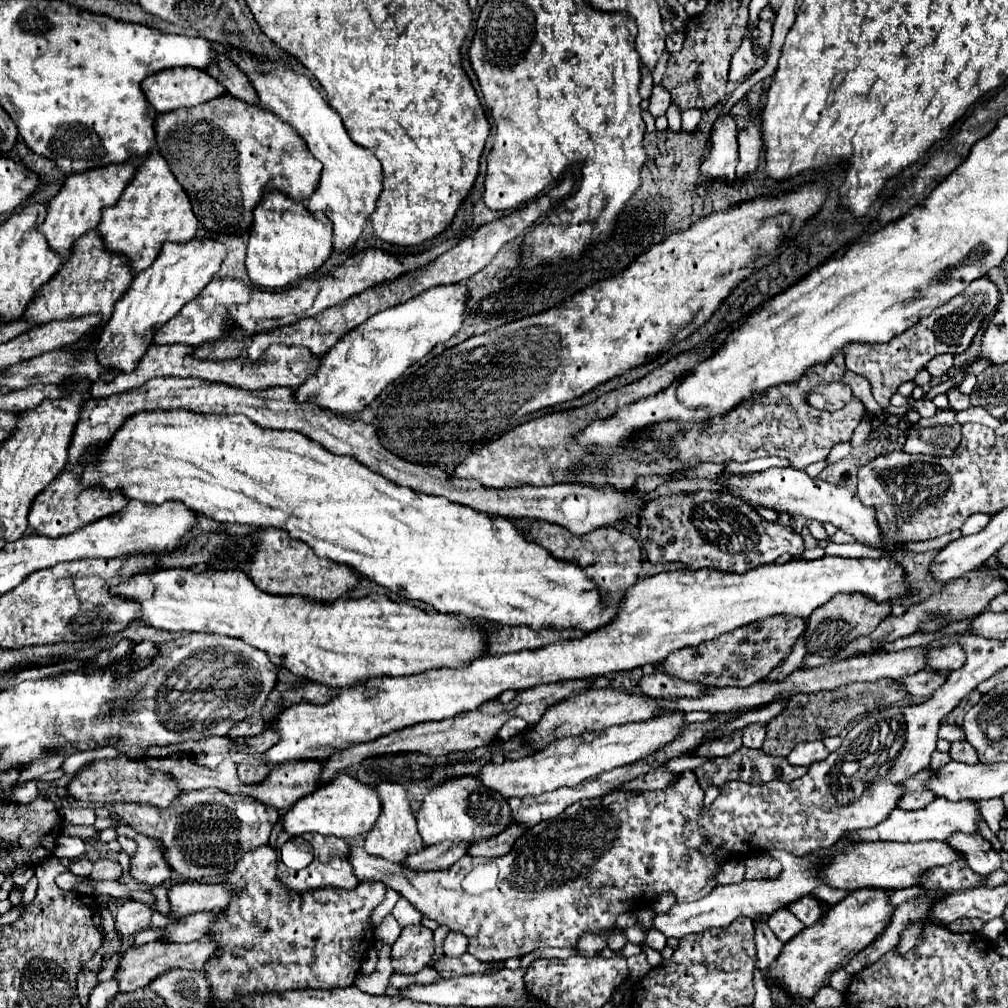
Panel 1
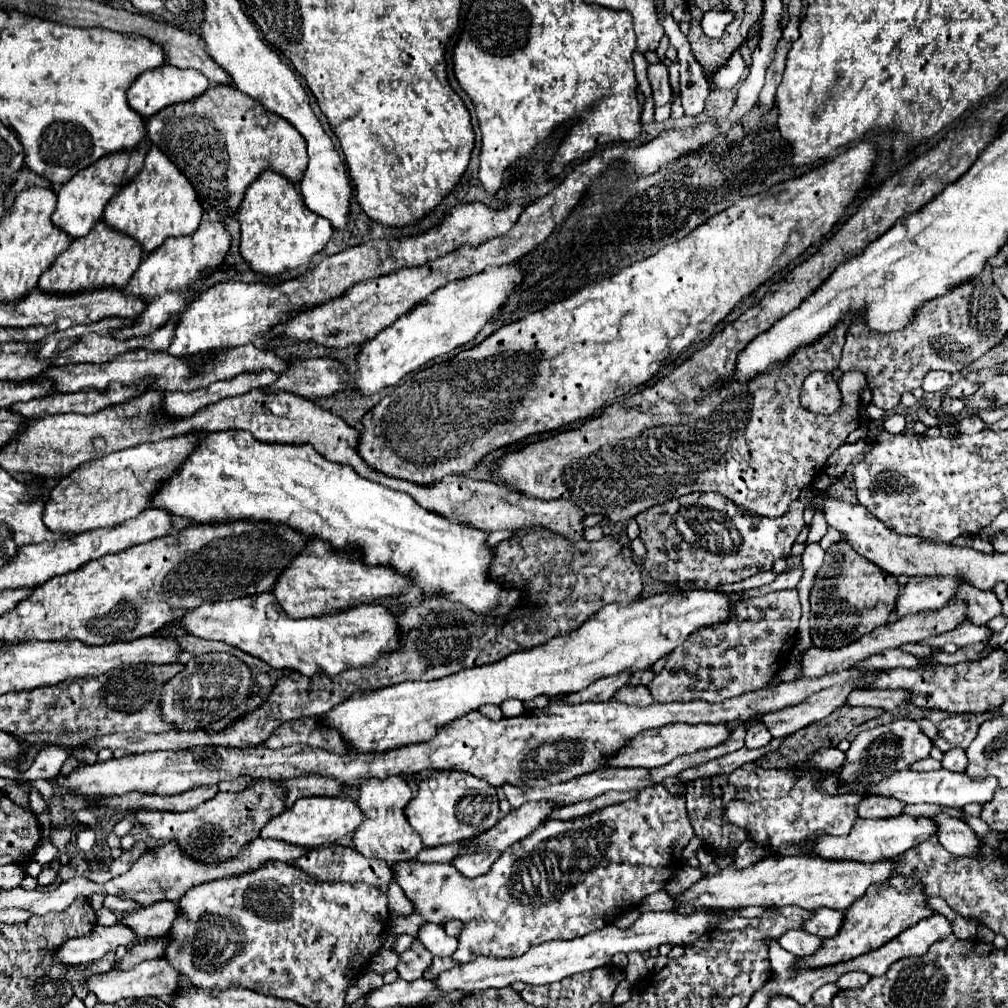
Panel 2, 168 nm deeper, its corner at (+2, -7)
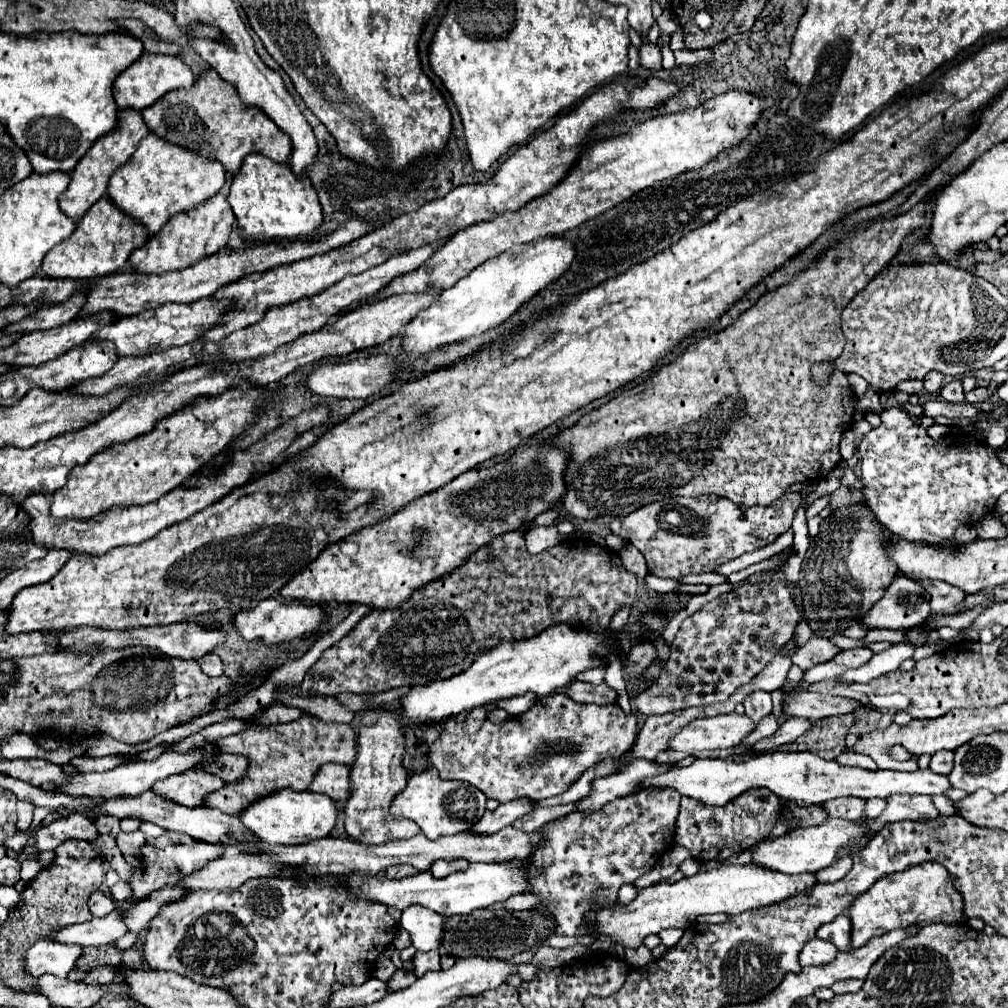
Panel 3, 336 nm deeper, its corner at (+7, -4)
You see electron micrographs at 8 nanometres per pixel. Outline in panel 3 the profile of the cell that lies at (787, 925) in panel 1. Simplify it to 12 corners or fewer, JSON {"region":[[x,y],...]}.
{"region":[[813,937],[799,953],[799,963],[833,961],[837,947]]}

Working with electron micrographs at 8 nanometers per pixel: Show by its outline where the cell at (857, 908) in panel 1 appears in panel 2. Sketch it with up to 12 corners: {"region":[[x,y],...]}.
{"region":[[898,874],[848,908],[838,936],[800,966],[838,964],[934,914]]}

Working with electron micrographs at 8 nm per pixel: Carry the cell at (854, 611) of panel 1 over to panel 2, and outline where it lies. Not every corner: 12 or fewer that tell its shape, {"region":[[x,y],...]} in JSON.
{"region":[[846,544],[810,590],[812,644],[882,626],[900,582]]}

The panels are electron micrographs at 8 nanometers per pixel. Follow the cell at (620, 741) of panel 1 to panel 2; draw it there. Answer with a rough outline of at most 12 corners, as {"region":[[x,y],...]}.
{"region":[[728,724],[642,732],[606,762],[656,768],[730,738]]}

